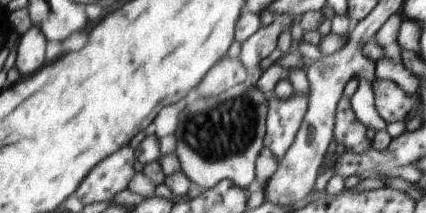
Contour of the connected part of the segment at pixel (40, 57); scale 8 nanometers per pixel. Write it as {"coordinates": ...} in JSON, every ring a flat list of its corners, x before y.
{"coordinates":[[31,26,21,37,17,50,16,66,24,76,36,74,46,64,47,36,37,27]]}

